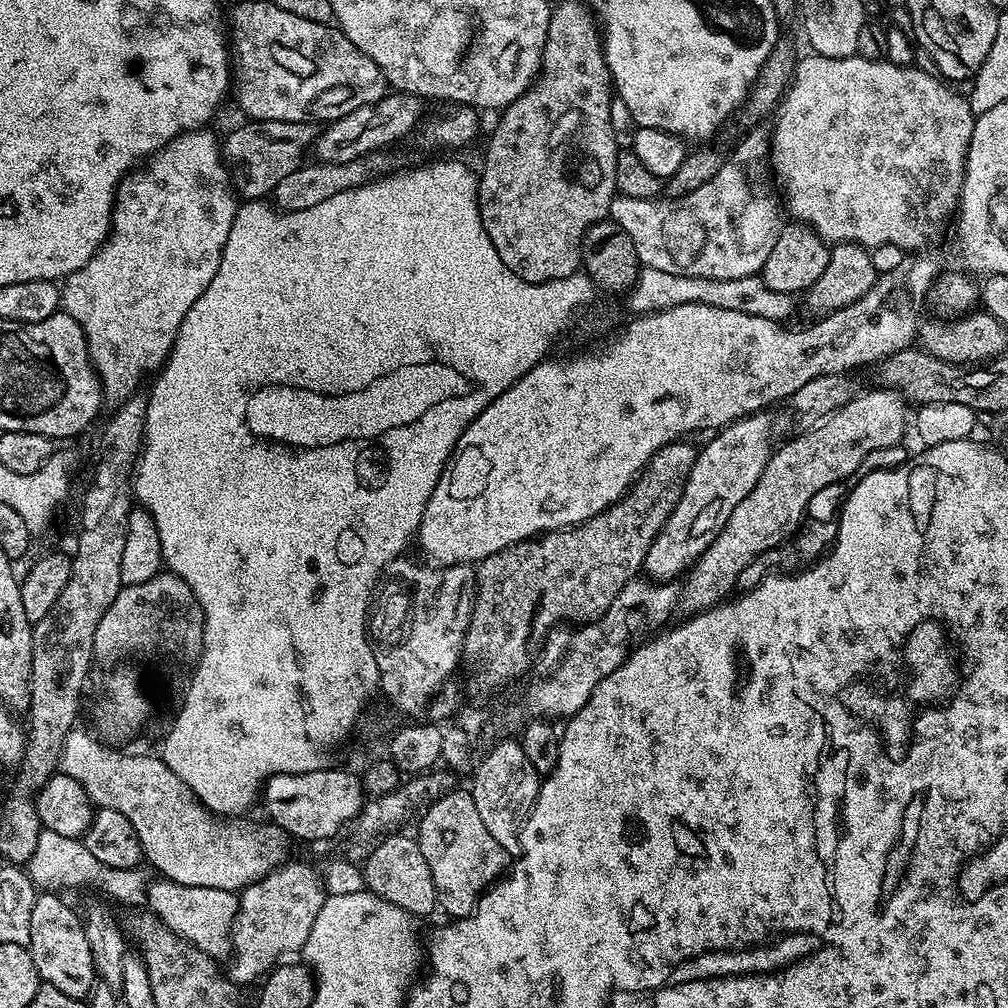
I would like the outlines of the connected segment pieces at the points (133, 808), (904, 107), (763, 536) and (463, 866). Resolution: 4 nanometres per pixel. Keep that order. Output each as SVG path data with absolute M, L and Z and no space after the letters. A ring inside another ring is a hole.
M77 726L71 732L66 734L64 745L62 746L62 754L60 755L59 771L65 776L74 778L74 782L78 782L86 790L86 794L92 800L96 808L105 808L106 810L118 810L122 814L126 814L126 818L130 818L130 826L134 826L134 834L138 834L138 842L144 851L143 859L149 860L154 867L157 868L159 875L166 880L173 880L175 884L182 886L206 886L214 890L230 890L239 893L248 885L253 884L256 880L261 880L264 876L268 876L271 872L275 872L277 868L285 863L288 848L284 845L286 834L278 825L271 822L263 822L264 824L256 824L253 828L243 828L240 824L232 824L236 822L224 822L228 824L219 824L217 817L209 812L203 804L197 800L196 796L186 786L186 782L182 778L178 778L178 774L174 774L174 770L170 770L170 766L166 766L166 762L159 755L156 756L123 756L118 752L117 747L109 746L95 735L91 736L88 732L83 732L83 727Z
M815 54L801 55L797 59L794 75L783 99L775 113L776 132L770 151L770 172L784 183L783 203L786 212L793 221L810 226L829 245L861 244L869 250L878 246L893 244L905 250L920 250L927 240L932 240L944 227L949 227L960 206L960 191L964 186L964 159L970 146L970 134L974 130L976 116L973 115L969 97L955 92L953 85L941 82L931 71L923 72L920 68L903 68L891 59L867 60L861 56L846 58L828 58Z
M877 387L877 392L864 392L853 395L852 401L842 406L827 420L809 427L808 432L793 438L789 444L784 444L773 451L766 470L762 470L762 478L758 478L758 486L734 506L734 514L726 522L726 526L714 538L714 542L708 547L690 568L688 581L679 589L679 607L685 608L685 613L695 614L704 611L705 608L713 608L721 603L729 595L728 591L736 588L736 579L742 570L746 570L748 563L762 552L769 552L772 548L787 545L788 541L796 535L802 521L805 519L804 511L808 503L819 494L823 488L844 480L847 476L855 477L860 472L862 462L866 454L870 454L879 448L894 448L901 443L904 436L904 408L906 401L899 392Z
M467 787L454 788L435 797L427 805L428 813L421 818L420 829L414 832L414 839L422 850L422 858L426 858L426 866L430 866L430 878L434 880L437 905L441 909L445 908L452 915L449 917L459 918L470 915L481 893L491 888L505 875L510 864L510 856L504 853L505 845L495 841L493 835L486 830L485 823L474 807L471 791Z

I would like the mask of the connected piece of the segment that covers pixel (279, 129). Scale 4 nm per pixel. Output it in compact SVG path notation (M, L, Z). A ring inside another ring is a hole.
M248 120L241 128L236 128L222 140L222 155L232 183L245 201L264 200L276 191L278 182L286 178L286 174L294 174L294 170L305 163L310 149L316 143L318 128L315 123L274 122L273 120Z

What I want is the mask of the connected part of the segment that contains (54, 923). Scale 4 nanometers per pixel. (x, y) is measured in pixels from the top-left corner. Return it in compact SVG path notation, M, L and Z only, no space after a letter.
M41 891L37 895L34 911L30 914L30 942L27 949L34 958L34 966L43 983L54 986L54 990L62 990L62 994L66 994L70 998L84 1000L91 997L92 989L98 983L96 967L94 966L94 958L90 954L90 942L86 942L81 917L78 912L76 916L75 910L61 896L63 895L46 891Z

